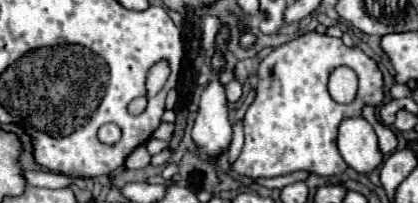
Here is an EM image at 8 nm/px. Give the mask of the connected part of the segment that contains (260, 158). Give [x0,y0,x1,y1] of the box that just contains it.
[233,33,383,177]

